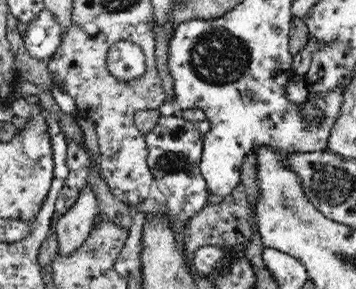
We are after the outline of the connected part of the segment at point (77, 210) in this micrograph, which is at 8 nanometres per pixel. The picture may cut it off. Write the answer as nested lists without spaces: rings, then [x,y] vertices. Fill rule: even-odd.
[[[86,183],[79,191],[76,203],[56,223],[54,231],[58,240],[57,253],[67,256],[80,248],[93,228],[95,214],[99,212],[96,192]]]

